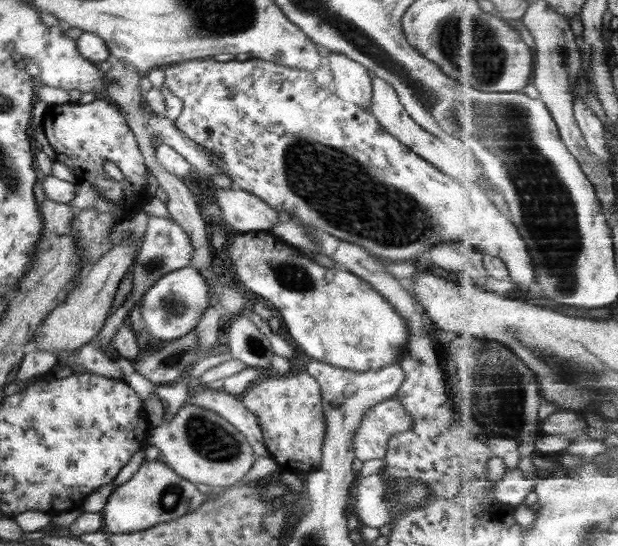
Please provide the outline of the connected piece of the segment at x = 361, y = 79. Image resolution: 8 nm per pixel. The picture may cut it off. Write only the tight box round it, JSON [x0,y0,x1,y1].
[327,54,372,112]

